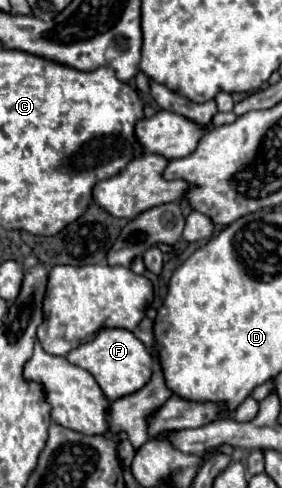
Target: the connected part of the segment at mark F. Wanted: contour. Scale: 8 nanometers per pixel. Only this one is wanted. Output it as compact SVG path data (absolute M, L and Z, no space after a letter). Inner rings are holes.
M102 329L90 343L84 343L68 353L68 361L90 371L110 401L142 389L152 375L152 355L126 329Z

